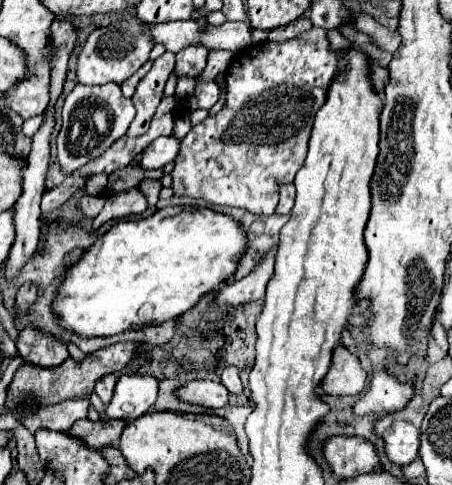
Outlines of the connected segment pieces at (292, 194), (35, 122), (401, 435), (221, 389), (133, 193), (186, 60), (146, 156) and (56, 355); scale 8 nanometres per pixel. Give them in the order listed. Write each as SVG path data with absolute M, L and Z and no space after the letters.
M282 185L280 187L280 203L276 207L278 215L288 215L294 207L294 199L296 199L296 189L294 185Z
M46 111L42 115L27 119L23 123L22 132L28 137L32 137L34 133L39 129L40 125L44 122Z
M396 419L382 435L384 439L384 451L392 463L404 467L412 463L418 455L418 445L420 445L420 431L402 419Z
M192 381L186 387L180 387L178 397L182 397L188 403L200 403L206 409L216 409L216 407L224 407L228 403L230 393L222 383Z
M138 187L122 191L122 193L112 195L108 199L108 203L102 207L98 217L94 219L92 229L98 229L102 223L106 223L110 219L120 219L120 217L126 217L126 215L140 215L146 209L148 209L146 197L144 197L144 193Z
M190 45L176 53L176 73L196 77L206 67L208 49L204 45Z
M174 135L154 139L142 151L140 167L142 169L162 169L166 163L174 161L174 157L178 155L178 149L180 149L180 143L178 143L178 139Z
M32 327L28 331L22 331L18 335L18 355L36 367L56 367L68 359L68 349L64 343L48 337L48 335L36 335Z

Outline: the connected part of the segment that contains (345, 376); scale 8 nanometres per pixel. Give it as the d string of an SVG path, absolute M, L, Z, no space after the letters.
M338 345L332 351L332 365L326 377L320 383L320 389L326 395L358 395L366 385L366 373L358 361L358 357Z

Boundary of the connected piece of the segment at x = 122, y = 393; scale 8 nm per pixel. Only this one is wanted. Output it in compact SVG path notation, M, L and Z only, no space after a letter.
M122 375L106 411L112 419L132 421L152 409L156 395L158 381L152 375Z

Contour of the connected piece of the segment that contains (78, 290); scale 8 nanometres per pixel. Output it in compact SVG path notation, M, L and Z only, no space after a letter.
M166 207L166 209L160 209L156 215L150 215L140 221L120 221L108 233L104 233L100 239L96 239L94 245L88 251L84 251L84 255L72 267L66 269L66 275L64 275L64 279L56 291L56 297L52 301L52 311L60 317L60 325L66 331L72 331L80 337L110 337L110 335L118 335L122 331L142 329L146 325L160 325L164 321L176 319L178 315L186 313L188 309L192 309L204 293L218 289L218 285L222 285L236 271L236 259L240 259L240 255L244 255L244 231L240 231L240 223L236 223L234 219L228 219L228 215L220 215L206 207Z

